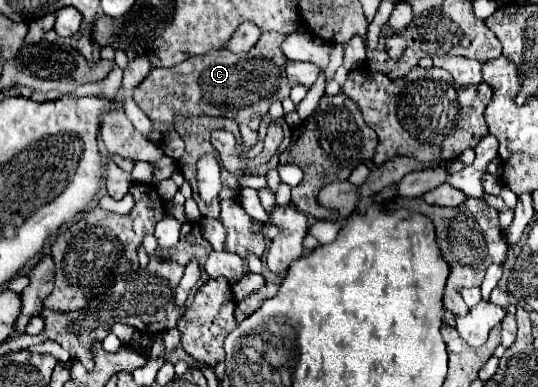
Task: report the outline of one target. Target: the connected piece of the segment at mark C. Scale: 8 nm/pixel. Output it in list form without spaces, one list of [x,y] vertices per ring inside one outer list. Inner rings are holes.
[[[263,32],[259,42],[249,52],[233,54],[229,50],[219,50],[219,54],[195,56],[171,68],[153,68],[133,92],[139,108],[153,122],[153,142],[173,160],[181,158],[181,148],[171,148],[175,114],[185,118],[225,116],[233,118],[237,124],[247,124],[251,130],[257,130],[263,116],[269,112],[269,106],[289,98],[291,84],[285,76],[287,56],[281,50],[285,38],[287,34],[281,32]],[[155,130],[161,132],[163,138],[155,138]]]

